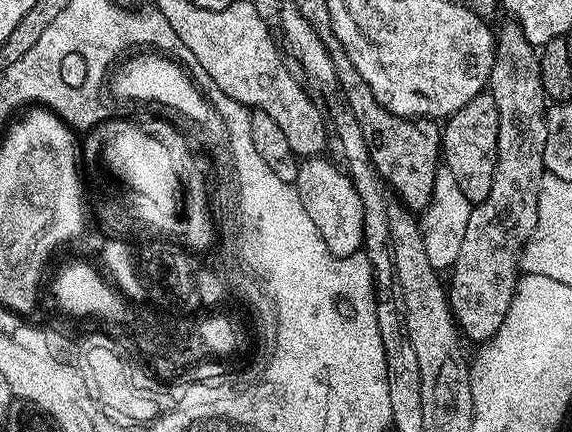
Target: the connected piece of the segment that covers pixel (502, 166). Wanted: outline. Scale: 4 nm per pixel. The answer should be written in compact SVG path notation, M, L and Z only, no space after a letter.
M506 21L510 22L504 23L496 30L496 57L488 83L488 92L495 97L496 109L499 112L499 132L496 136L491 191L484 201L471 209L460 256L456 256L456 264L448 274L451 312L459 331L467 339L470 337L474 344L490 341L490 337L500 328L504 316L508 314L514 289L518 286L520 277L522 249L526 247L527 240L538 227L538 185L546 168L544 144L548 140L546 127L548 99L540 80L539 51L524 36L517 21Z

